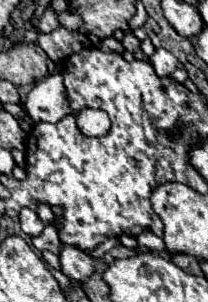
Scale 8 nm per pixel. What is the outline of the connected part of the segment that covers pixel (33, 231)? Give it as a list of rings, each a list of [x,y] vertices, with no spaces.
[[[24,207],[24,209],[20,211],[20,225],[22,225],[22,231],[24,231],[26,235],[30,235],[30,237],[40,235],[42,229],[44,229],[42,219],[36,215],[34,209],[28,209],[28,207]]]

